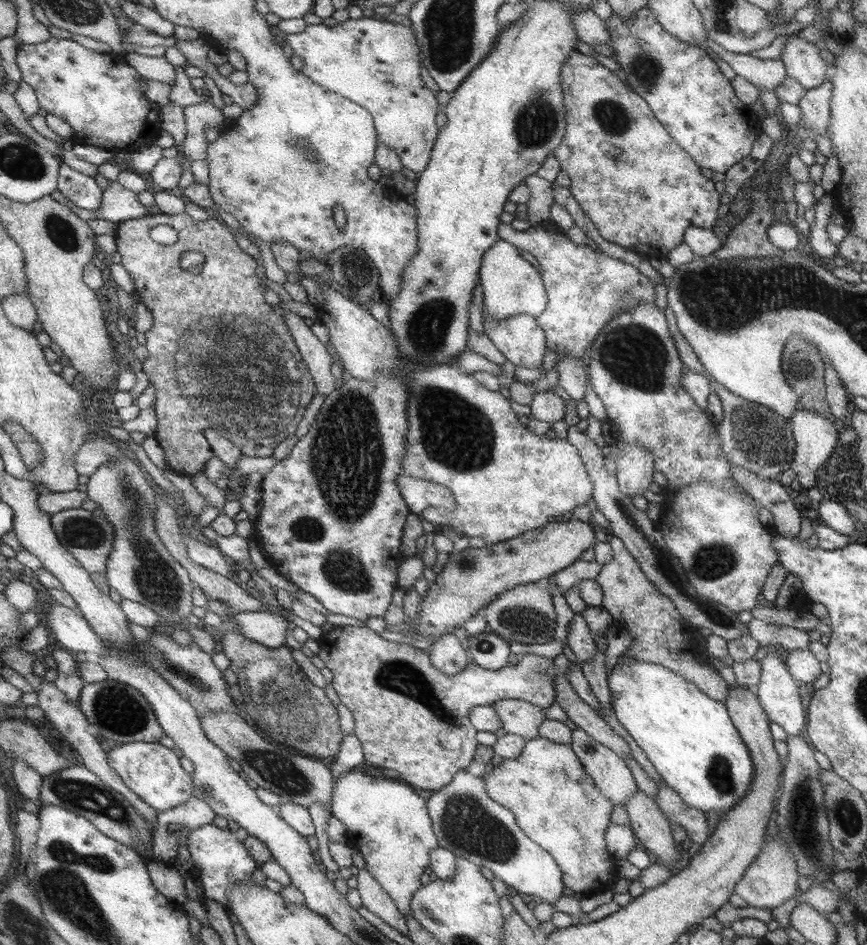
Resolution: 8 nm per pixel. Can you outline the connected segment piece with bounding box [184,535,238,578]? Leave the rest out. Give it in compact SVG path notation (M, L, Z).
M184 535L184 546L188 550L188 557L195 564L211 572L234 578L238 567L228 560L218 548L209 547L206 543L192 538L191 535Z

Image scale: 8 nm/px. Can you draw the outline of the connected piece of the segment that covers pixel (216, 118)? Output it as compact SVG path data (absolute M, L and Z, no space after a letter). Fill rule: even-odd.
M203 99L198 104L184 107L186 118L186 138L184 139L183 154L192 160L206 159L209 142L206 140L206 130L217 129L220 122L227 122L222 113L212 100Z

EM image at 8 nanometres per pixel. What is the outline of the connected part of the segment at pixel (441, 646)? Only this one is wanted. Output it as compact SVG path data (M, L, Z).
M444 633L442 639L432 642L428 653L434 667L448 675L458 674L469 663L464 645L454 633Z

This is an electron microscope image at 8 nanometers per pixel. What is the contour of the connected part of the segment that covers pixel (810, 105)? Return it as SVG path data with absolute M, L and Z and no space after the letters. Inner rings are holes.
M826 81L819 88L806 91L798 104L802 108L804 126L824 138L827 138L826 128L829 128L832 98L833 85L831 81Z

